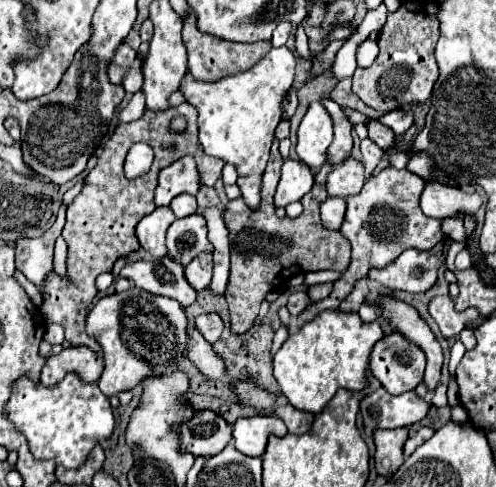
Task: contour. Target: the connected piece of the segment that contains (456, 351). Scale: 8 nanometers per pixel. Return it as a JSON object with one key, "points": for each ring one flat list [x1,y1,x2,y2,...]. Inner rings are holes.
{"points":[[457,340,450,349,449,372,455,375,455,370,464,356,466,349,460,340]]}

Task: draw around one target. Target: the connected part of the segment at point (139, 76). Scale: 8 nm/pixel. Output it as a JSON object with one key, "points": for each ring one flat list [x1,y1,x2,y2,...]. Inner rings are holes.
{"points":[[129,69,129,73,123,79,125,91,133,95,133,93,141,91,141,85,143,85,143,73,141,73,141,69]]}

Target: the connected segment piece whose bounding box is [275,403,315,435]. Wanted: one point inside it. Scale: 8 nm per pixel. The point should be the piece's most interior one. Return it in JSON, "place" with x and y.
{"place":[297,421]}

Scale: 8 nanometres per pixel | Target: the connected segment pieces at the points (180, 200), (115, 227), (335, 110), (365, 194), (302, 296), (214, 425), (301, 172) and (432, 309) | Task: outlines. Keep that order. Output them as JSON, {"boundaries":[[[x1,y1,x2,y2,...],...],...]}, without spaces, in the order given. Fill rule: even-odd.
{"boundaries":[[[177,195,169,207,177,217,189,217,197,211,197,199,193,195]],[[183,103,179,107,173,107,169,111,145,111,145,115,137,121,131,123,121,123,117,125,115,133,111,139,105,143,103,153,99,155,99,161,95,169,89,171,83,183,83,191,75,197,75,201,67,209,67,223,63,227,63,239,69,245,69,255,67,255,67,279,59,279,59,275,49,275,45,281,45,295,43,295,43,305,41,305,41,315,45,315,47,323,59,323,65,329,65,339,71,345,87,345,93,351,101,353,101,347,95,339,89,339,85,333,85,317,87,317,87,307,91,305,93,297,97,295,95,287,95,277,111,271,113,263,129,255,131,251,139,249,139,241,135,237,135,225,143,215,149,215,154,211,154,191,157,187,157,175,163,167,167,167,171,161,183,157,183,155,193,155,197,159,197,165,201,167,201,179,203,185,215,185,217,179,221,177,221,169,225,161,215,159,205,155,199,137,197,137,197,111,191,103],[175,117,185,117,187,119,187,129,177,133,171,131,171,121],[137,141,149,143,155,149,155,161,153,167,147,175,129,181,123,175,123,161,129,151,129,147]],[[323,99,321,103,323,103,323,107,329,111,329,115,331,115,331,119,333,119,333,125,335,125,335,139,333,139,333,143,331,143,331,147,329,147,329,159,327,159,327,163,339,165,339,163,343,163,343,161,351,155,351,149,353,149,351,129,353,129,353,127,351,127,349,119,343,115,341,107,339,107,335,101]],[[387,167,379,175,373,175,369,181,365,181,359,195,347,197,347,215,339,231,351,243,353,249,351,263,341,273,341,277,333,283,333,291,329,297,311,303,301,313,301,323,311,321,317,313,325,309,337,309,339,303,345,299,345,295,349,295,349,289,353,289,353,283,365,277,369,269,385,267,387,263,397,259,405,249,411,247,419,251,431,251,431,247,435,247,443,239,441,221,423,215,419,207,419,195,423,187,425,187,423,179,419,179,411,171]],[[295,291,295,293,289,297,287,309,289,309,289,313,291,313,293,317,297,317,309,303,311,303,311,299,309,299,309,295,307,295,305,291]],[[197,411,197,415,189,423,183,423,177,431,181,431,181,451,197,457,213,457,233,439,231,425,213,411]],[[287,159,281,171,277,193,275,193,275,207,287,207,289,203,301,201,301,197,309,193,311,187,313,187,311,169,301,161]],[[449,295,435,297,429,303,429,313,437,321,437,325,439,325,445,339,457,337,471,321,479,319,479,311,475,307,469,307,465,311,455,311,453,299]]]}

